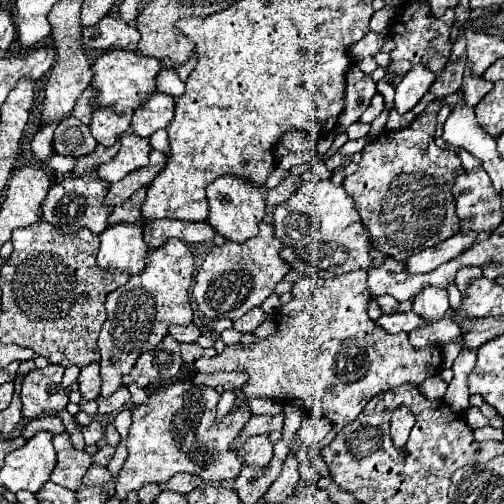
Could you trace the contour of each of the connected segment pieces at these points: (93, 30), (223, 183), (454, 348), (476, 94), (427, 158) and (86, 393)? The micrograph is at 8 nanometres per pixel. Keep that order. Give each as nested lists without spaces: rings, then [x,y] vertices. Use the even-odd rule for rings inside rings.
[[[105,16],[93,26],[87,26],[83,30],[83,44],[87,48],[95,50],[127,50],[129,46],[135,46],[139,42],[141,34],[125,24],[121,18]]]
[[[219,176],[207,186],[207,200],[209,200],[209,216],[207,224],[215,228],[217,234],[221,234],[225,240],[233,242],[247,242],[249,238],[257,236],[259,228],[257,224],[265,216],[265,194],[267,186],[255,186],[243,178],[235,176]]]
[[[461,328],[461,334],[459,334],[459,342],[447,342],[441,346],[441,354],[443,354],[443,368],[451,368],[455,358],[459,356],[459,352],[465,348],[463,346],[463,334],[465,330]]]
[[[465,74],[463,86],[461,86],[463,98],[465,98],[467,104],[471,104],[471,106],[477,106],[479,100],[481,100],[491,88],[493,88],[493,82],[487,82],[485,78],[475,78],[475,76],[471,76],[471,74]]]
[[[435,100],[407,128],[387,130],[373,138],[361,152],[363,160],[359,162],[359,170],[343,182],[345,192],[353,198],[361,214],[363,226],[371,234],[373,248],[399,262],[459,232],[451,184],[461,164],[455,152],[435,144],[439,110],[441,102]]]
[[[95,362],[95,364],[89,364],[89,366],[81,368],[77,384],[79,384],[79,392],[81,392],[83,400],[95,400],[99,396],[99,388],[101,388],[99,364]]]

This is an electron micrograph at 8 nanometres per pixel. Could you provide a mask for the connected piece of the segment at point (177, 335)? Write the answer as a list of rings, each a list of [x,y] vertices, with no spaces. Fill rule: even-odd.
[[[189,324],[189,326],[169,326],[169,334],[177,340],[177,342],[195,342],[201,332],[195,324]]]

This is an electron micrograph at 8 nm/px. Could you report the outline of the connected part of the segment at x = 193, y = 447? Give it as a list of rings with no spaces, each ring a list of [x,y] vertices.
[[[185,378],[153,390],[149,402],[135,406],[127,438],[129,458],[117,478],[117,496],[125,498],[131,490],[139,490],[149,482],[163,484],[177,472],[197,474],[211,482],[235,478],[235,450],[231,444],[245,428],[252,412],[247,404],[237,402],[229,414],[217,420],[219,398],[221,392],[215,388],[195,386],[191,378]]]

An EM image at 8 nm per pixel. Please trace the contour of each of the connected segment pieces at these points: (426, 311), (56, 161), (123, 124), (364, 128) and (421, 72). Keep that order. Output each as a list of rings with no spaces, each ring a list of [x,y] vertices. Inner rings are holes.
[[[425,286],[419,294],[415,294],[411,298],[411,302],[413,302],[413,312],[429,322],[441,320],[445,316],[445,312],[449,310],[449,300],[447,300],[445,288]]]
[[[53,154],[51,158],[49,158],[49,168],[53,170],[53,172],[59,172],[59,174],[65,174],[65,176],[71,176],[73,174],[73,170],[75,170],[75,158],[71,158],[71,156],[59,156],[59,154]]]
[[[97,108],[93,112],[93,120],[89,124],[89,130],[93,134],[93,138],[103,144],[103,146],[113,146],[115,140],[129,130],[131,126],[131,110],[125,112],[115,112],[113,108]]]
[[[357,121],[348,127],[346,132],[348,138],[350,140],[354,140],[365,137],[368,134],[369,130],[370,130],[369,123],[362,123],[360,121]]]
[[[415,64],[415,68],[403,76],[395,90],[395,110],[399,114],[409,112],[429,92],[433,82],[435,74],[429,68],[423,68],[423,64]]]

